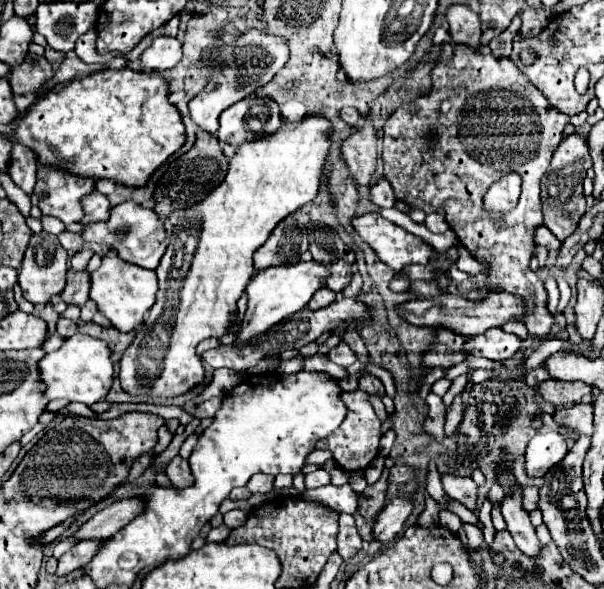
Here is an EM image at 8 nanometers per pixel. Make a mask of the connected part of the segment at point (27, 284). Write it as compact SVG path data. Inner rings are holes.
M45 231L31 235L29 247L27 247L25 257L23 257L23 265L19 269L19 285L23 289L23 297L37 305L37 303L49 303L51 297L59 295L65 287L65 275L69 269L67 261L69 261L69 255L61 247L57 235L51 235Z

